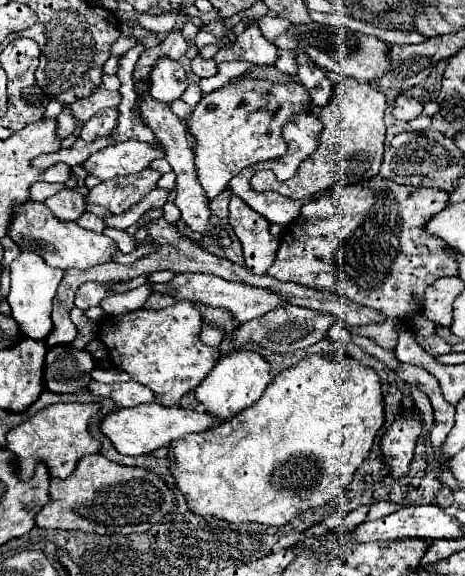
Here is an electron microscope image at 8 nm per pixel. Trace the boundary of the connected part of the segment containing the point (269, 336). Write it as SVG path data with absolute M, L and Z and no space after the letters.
M292 304L280 306L280 308L264 314L262 318L240 324L240 328L234 332L234 340L222 342L220 350L230 352L232 348L240 348L240 346L246 346L248 342L254 342L254 344L260 344L272 352L294 352L298 348L306 348L314 342L324 340L328 330L336 322L338 322L338 318L334 314L324 314L320 310L308 310L308 308L300 308L300 306L292 306Z

